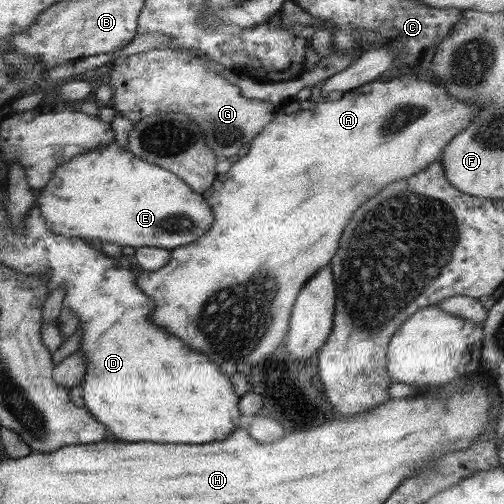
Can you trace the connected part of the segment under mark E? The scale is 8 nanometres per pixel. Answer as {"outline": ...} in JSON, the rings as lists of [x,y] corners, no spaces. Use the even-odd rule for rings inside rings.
{"outline":[[[114,141],[105,148],[76,154],[63,166],[55,168],[53,180],[47,182],[47,186],[41,190],[41,196],[37,198],[47,230],[57,236],[79,236],[83,240],[97,238],[99,242],[115,242],[119,246],[131,246],[134,249],[159,246],[163,250],[173,250],[177,246],[195,242],[195,238],[200,240],[215,220],[207,202],[200,194],[190,190],[178,176],[133,156],[127,150],[119,150]]]}

